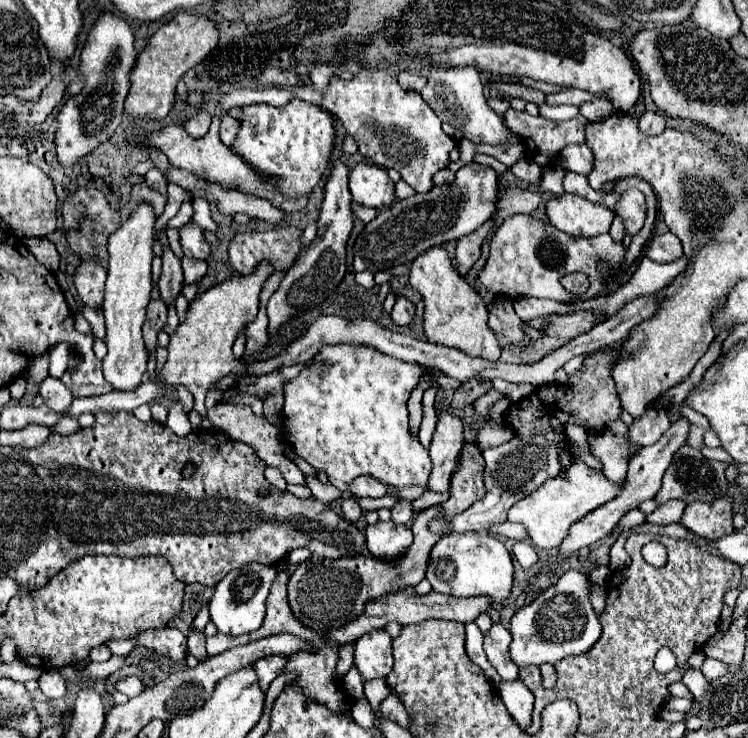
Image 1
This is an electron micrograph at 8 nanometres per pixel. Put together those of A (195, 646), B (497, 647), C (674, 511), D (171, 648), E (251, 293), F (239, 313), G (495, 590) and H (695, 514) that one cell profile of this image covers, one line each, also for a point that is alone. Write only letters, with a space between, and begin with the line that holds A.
A
B
C
D
E F
G
H

